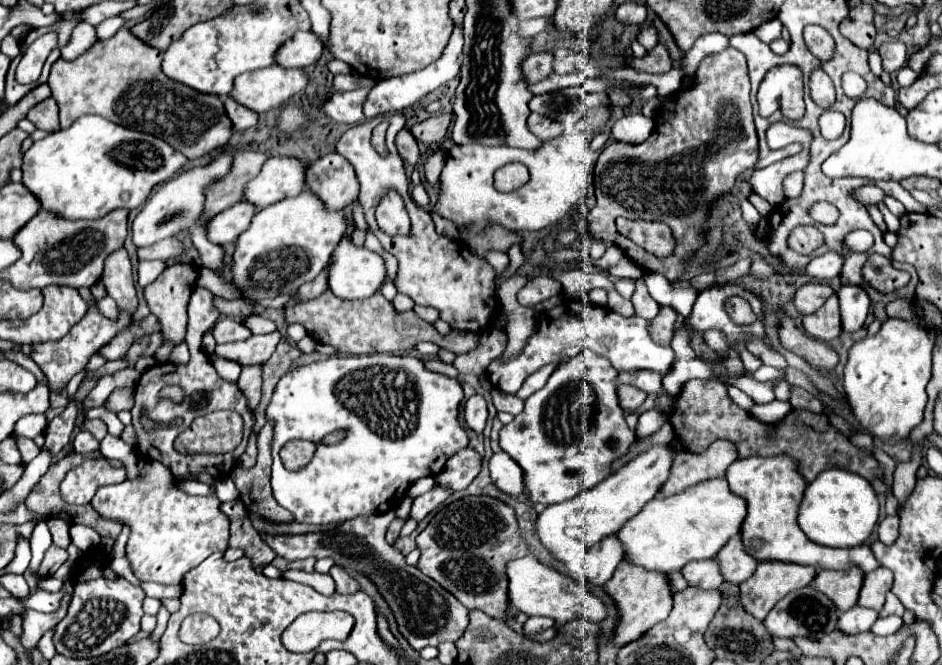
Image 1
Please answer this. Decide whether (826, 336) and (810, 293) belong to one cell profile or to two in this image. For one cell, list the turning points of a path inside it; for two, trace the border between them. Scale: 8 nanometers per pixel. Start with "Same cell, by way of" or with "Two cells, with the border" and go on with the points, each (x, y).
Two cells, with the border (803, 315), (813, 314), (813, 312), (819, 310), (819, 308), (821, 308), (821, 306), (823, 306), (823, 304), (825, 304), (825, 302), (834, 293)

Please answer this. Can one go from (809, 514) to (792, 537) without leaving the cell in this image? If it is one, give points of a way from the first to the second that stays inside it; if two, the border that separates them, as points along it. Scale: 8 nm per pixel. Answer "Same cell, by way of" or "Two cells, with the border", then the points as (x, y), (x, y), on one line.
Two cells, with the border (806, 483), (806, 488), (798, 507), (797, 522), (799, 528), (811, 542), (833, 548), (860, 546), (867, 542)

